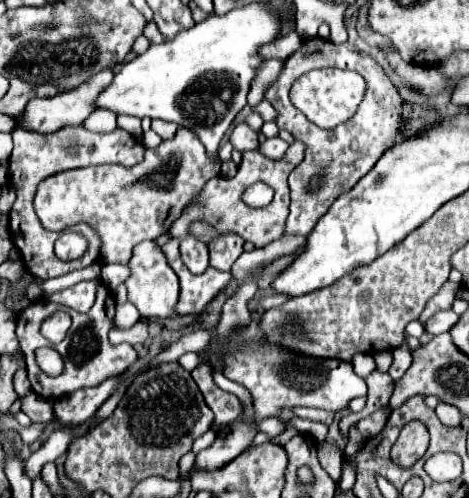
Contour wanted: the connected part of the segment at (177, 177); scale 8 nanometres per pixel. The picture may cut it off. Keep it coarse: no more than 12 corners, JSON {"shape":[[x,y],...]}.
{"shape":[[192,130],[136,166],[100,164],[40,182],[46,230],[80,222],[104,262],[168,232],[218,176]]}

